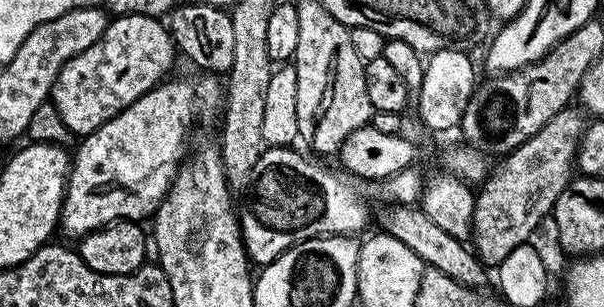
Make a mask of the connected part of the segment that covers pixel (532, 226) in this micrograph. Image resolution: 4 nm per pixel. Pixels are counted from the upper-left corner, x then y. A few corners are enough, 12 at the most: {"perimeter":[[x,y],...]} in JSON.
{"perimeter":[[566,107],[490,172],[471,243],[487,267],[526,244],[575,173]]}

